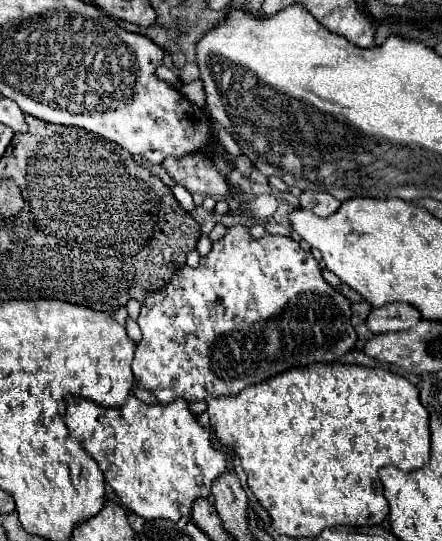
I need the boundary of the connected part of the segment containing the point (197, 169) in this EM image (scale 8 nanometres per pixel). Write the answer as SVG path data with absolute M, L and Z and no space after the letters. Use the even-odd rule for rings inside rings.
M188 154L186 158L166 158L168 174L192 194L206 194L216 198L232 198L234 190L226 176L222 176L208 158Z

